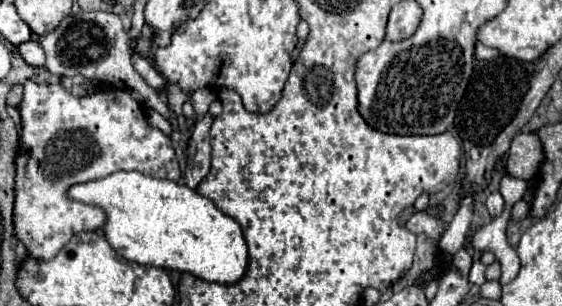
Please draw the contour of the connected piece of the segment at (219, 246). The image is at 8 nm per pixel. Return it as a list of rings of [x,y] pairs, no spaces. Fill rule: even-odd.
[[[114,172],[100,180],[70,186],[68,196],[72,200],[98,206],[106,214],[106,222],[102,224],[104,238],[106,242],[110,242],[112,250],[118,256],[130,262],[156,266],[156,268],[170,268],[178,272],[190,272],[196,278],[202,278],[206,282],[220,282],[220,284],[234,284],[246,274],[248,248],[240,224],[230,216],[222,214],[214,206],[214,202],[210,202],[208,198],[200,196],[196,190],[184,184],[150,178],[140,172]]]

